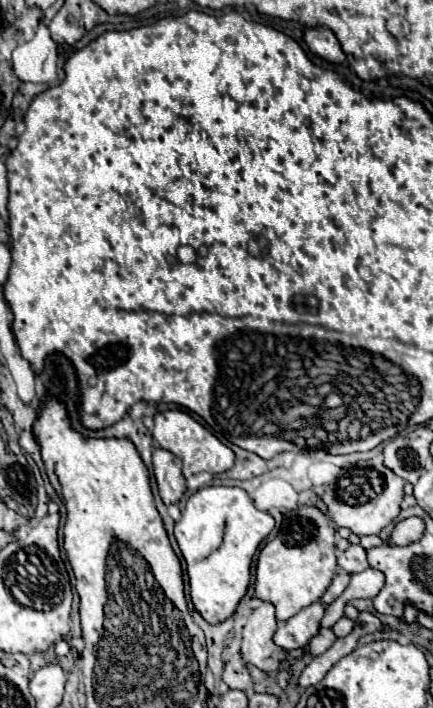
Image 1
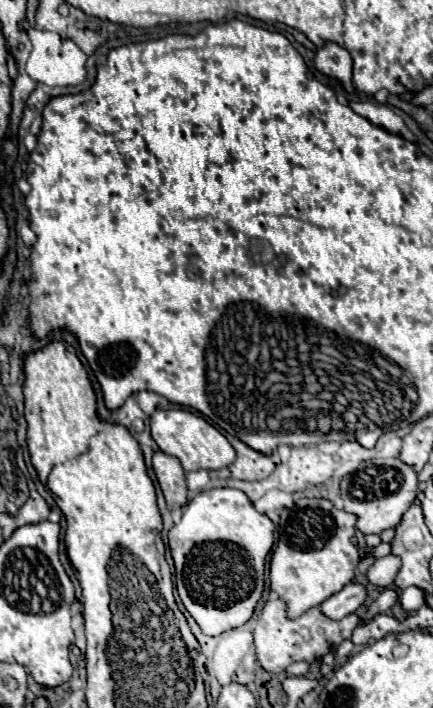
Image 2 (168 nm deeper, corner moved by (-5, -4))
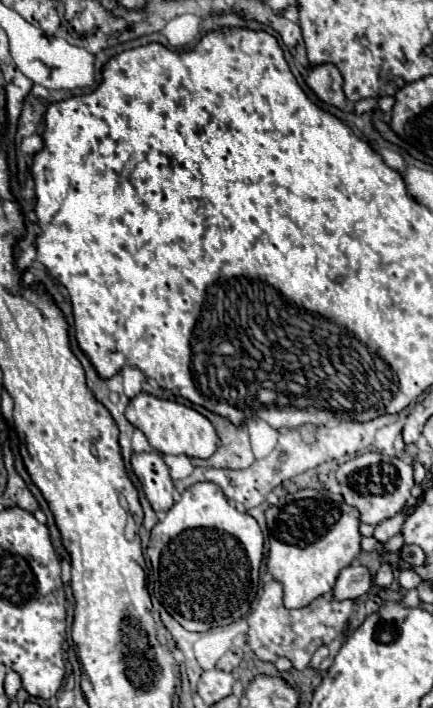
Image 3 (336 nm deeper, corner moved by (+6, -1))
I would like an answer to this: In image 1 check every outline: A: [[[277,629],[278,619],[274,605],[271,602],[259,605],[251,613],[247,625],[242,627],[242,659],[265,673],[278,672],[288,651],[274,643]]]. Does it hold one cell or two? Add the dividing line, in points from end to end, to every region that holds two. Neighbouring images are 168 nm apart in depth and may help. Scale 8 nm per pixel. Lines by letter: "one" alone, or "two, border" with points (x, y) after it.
A: one

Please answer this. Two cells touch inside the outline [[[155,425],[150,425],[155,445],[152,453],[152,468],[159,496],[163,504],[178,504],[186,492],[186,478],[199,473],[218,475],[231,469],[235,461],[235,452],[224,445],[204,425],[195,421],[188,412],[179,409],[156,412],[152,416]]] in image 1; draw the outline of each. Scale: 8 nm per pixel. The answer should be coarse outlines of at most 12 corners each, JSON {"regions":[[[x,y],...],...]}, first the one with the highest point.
{"regions":[[[156,412],[155,445],[185,478],[231,469],[235,452],[188,412]],[[156,446],[152,468],[163,504],[186,492],[182,461]]]}

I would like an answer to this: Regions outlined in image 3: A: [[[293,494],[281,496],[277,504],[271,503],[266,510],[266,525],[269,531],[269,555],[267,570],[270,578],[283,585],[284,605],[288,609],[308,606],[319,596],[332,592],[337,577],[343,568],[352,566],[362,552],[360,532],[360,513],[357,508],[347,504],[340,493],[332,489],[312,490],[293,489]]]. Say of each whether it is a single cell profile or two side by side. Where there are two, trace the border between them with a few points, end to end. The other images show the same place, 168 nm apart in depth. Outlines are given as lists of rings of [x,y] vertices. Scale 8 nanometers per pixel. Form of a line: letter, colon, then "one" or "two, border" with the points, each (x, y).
A: one

